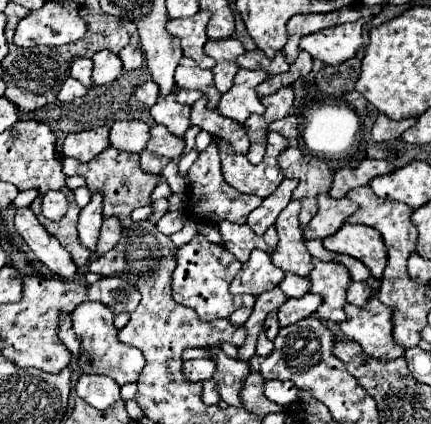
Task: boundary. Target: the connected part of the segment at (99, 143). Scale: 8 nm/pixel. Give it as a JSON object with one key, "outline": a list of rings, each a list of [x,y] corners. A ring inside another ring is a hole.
{"outline":[[[102,126],[98,130],[84,130],[78,134],[70,134],[70,136],[66,136],[66,140],[62,144],[64,156],[76,158],[80,162],[94,160],[108,146],[110,146],[110,140],[108,140],[108,128],[106,126]]]}

